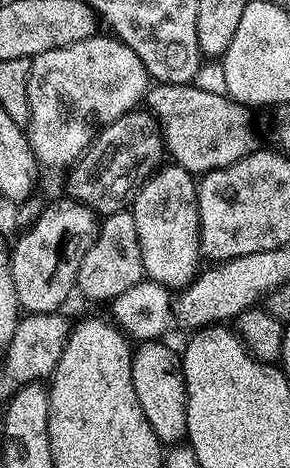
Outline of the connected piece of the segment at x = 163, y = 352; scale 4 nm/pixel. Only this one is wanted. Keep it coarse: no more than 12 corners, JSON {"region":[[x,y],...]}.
{"region":[[163,340],[135,346],[142,415],[171,447],[185,440],[184,366]]}

